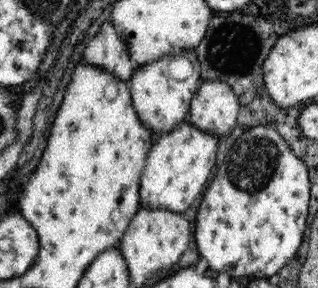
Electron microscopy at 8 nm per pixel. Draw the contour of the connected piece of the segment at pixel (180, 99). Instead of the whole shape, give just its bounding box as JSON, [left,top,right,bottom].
[128,57,200,138]

